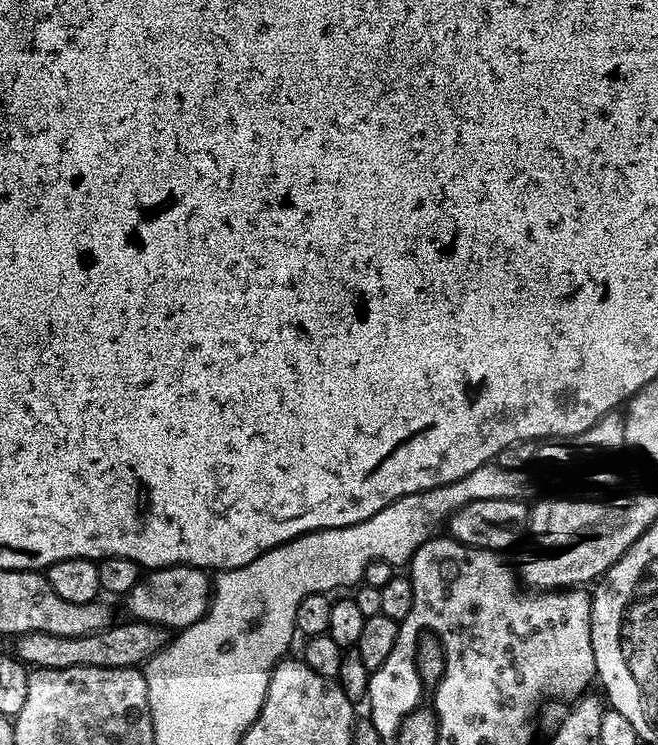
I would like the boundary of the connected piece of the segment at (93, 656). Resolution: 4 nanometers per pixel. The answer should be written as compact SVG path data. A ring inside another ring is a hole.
M127 622L121 628L106 626L100 632L66 638L45 632L29 632L19 641L18 656L25 665L62 670L70 666L99 668L135 668L152 659L166 643L165 629L143 622Z

